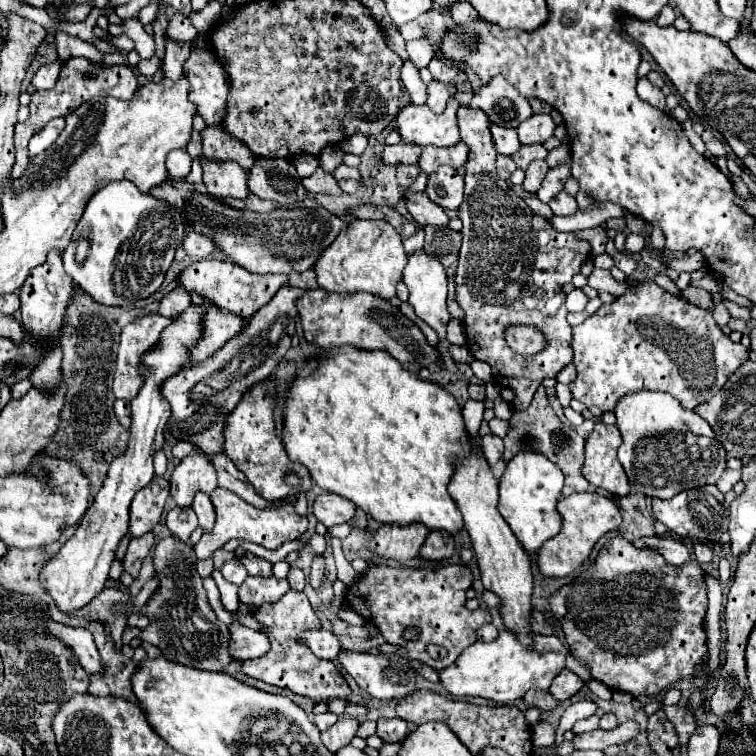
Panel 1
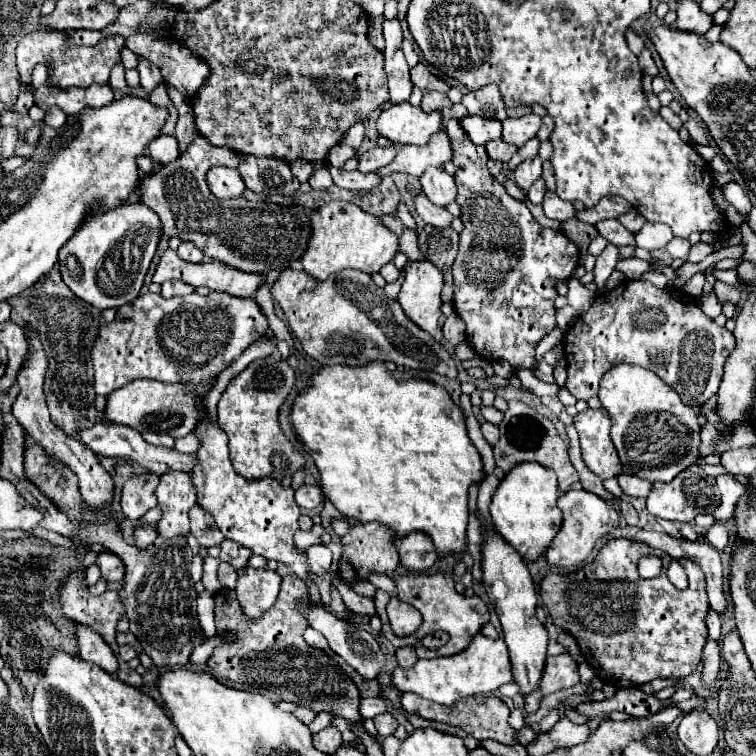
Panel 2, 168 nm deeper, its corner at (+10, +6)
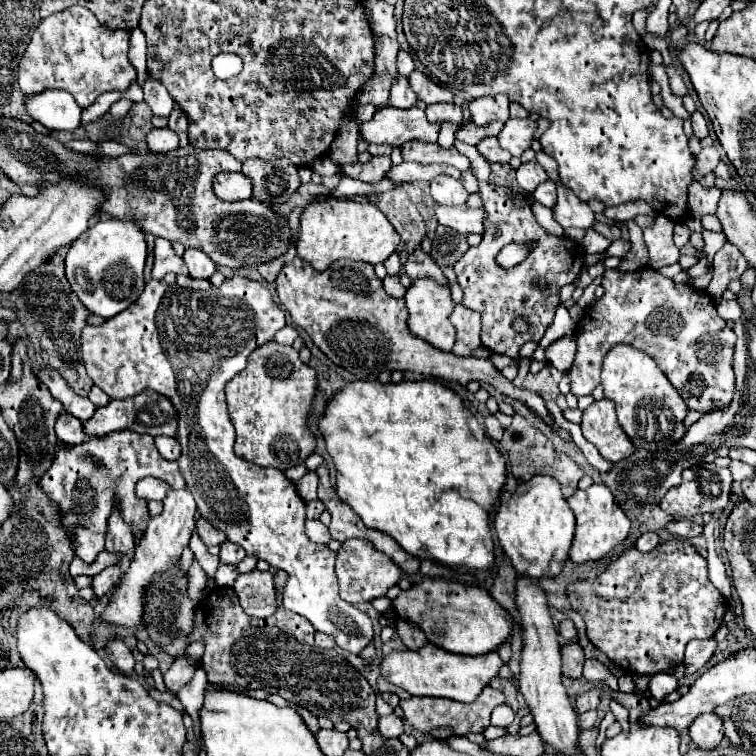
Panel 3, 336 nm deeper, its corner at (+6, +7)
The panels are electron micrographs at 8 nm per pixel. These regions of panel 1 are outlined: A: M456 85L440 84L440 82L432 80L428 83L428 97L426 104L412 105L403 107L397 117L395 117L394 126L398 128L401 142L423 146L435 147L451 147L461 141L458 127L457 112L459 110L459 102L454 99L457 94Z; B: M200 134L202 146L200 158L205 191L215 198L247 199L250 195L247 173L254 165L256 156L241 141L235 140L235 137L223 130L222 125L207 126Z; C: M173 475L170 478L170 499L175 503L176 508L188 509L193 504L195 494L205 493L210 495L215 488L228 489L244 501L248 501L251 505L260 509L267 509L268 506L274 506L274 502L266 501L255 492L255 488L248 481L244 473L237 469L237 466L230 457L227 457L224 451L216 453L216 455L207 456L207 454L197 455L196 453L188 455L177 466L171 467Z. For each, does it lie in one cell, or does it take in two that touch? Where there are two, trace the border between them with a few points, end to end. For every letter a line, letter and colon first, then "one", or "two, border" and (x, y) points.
A: two, border (453, 98), (445, 104), (444, 111), (440, 113), (433, 112), (426, 103)
B: two, border (202, 160), (234, 160), (246, 174)
C: two, border (210, 456), (210, 465), (216, 476), (216, 484), (218, 486)

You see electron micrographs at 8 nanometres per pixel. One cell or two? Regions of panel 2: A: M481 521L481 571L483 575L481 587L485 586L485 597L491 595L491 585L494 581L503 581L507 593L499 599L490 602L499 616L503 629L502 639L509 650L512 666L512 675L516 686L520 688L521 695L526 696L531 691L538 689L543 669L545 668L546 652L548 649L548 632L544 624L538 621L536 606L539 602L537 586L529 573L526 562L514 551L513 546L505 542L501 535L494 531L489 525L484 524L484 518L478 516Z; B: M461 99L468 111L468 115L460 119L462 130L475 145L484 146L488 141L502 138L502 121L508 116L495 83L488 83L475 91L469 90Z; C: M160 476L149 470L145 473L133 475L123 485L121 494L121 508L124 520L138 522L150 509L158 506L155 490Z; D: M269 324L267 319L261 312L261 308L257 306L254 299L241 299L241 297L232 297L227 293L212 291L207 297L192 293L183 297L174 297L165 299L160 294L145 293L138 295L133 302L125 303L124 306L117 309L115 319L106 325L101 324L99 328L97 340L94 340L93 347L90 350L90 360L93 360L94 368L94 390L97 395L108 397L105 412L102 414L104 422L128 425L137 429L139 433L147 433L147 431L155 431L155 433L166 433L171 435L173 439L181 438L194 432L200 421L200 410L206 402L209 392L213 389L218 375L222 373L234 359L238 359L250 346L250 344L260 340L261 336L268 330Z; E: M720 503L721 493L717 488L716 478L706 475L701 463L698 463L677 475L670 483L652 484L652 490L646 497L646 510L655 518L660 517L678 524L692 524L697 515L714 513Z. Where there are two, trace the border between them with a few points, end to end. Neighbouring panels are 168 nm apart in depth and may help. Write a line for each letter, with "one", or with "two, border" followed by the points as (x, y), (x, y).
A: one
B: two, border (468, 115), (477, 114), (481, 117), (501, 122)
C: one
D: two, border (107, 396), (113, 390), (132, 380), (153, 378), (163, 382), (186, 382), (203, 404)
E: one

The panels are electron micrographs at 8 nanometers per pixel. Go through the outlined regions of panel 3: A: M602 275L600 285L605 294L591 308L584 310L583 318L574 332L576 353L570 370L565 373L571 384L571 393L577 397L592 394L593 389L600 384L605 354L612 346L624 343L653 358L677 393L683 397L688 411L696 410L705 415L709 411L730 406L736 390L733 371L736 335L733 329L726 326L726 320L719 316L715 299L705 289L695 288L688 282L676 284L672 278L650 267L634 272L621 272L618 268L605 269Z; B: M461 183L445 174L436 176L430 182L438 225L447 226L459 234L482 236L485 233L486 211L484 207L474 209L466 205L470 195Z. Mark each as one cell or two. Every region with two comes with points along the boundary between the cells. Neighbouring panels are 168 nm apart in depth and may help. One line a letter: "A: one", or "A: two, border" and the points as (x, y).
A: one
B: two, border (436, 205), (451, 205), (465, 205)

